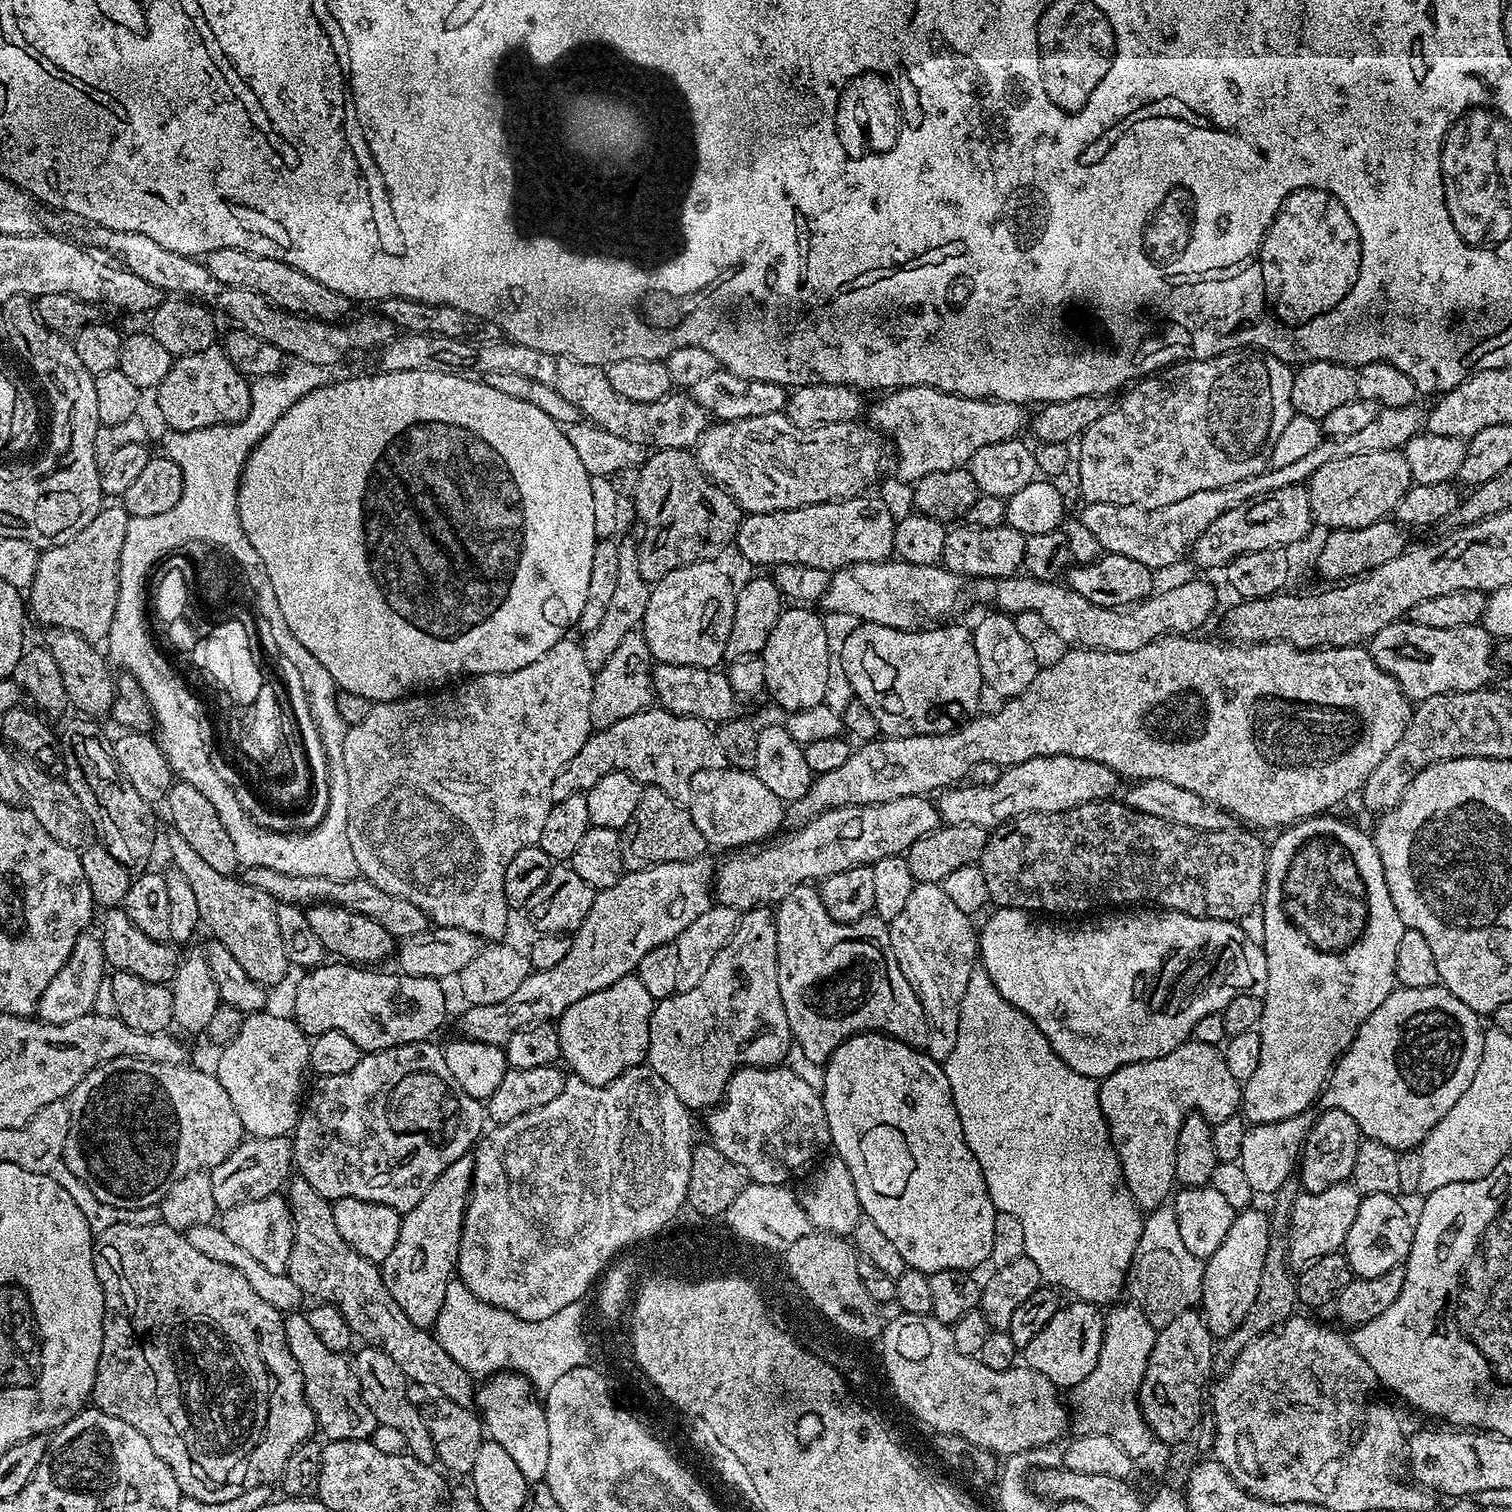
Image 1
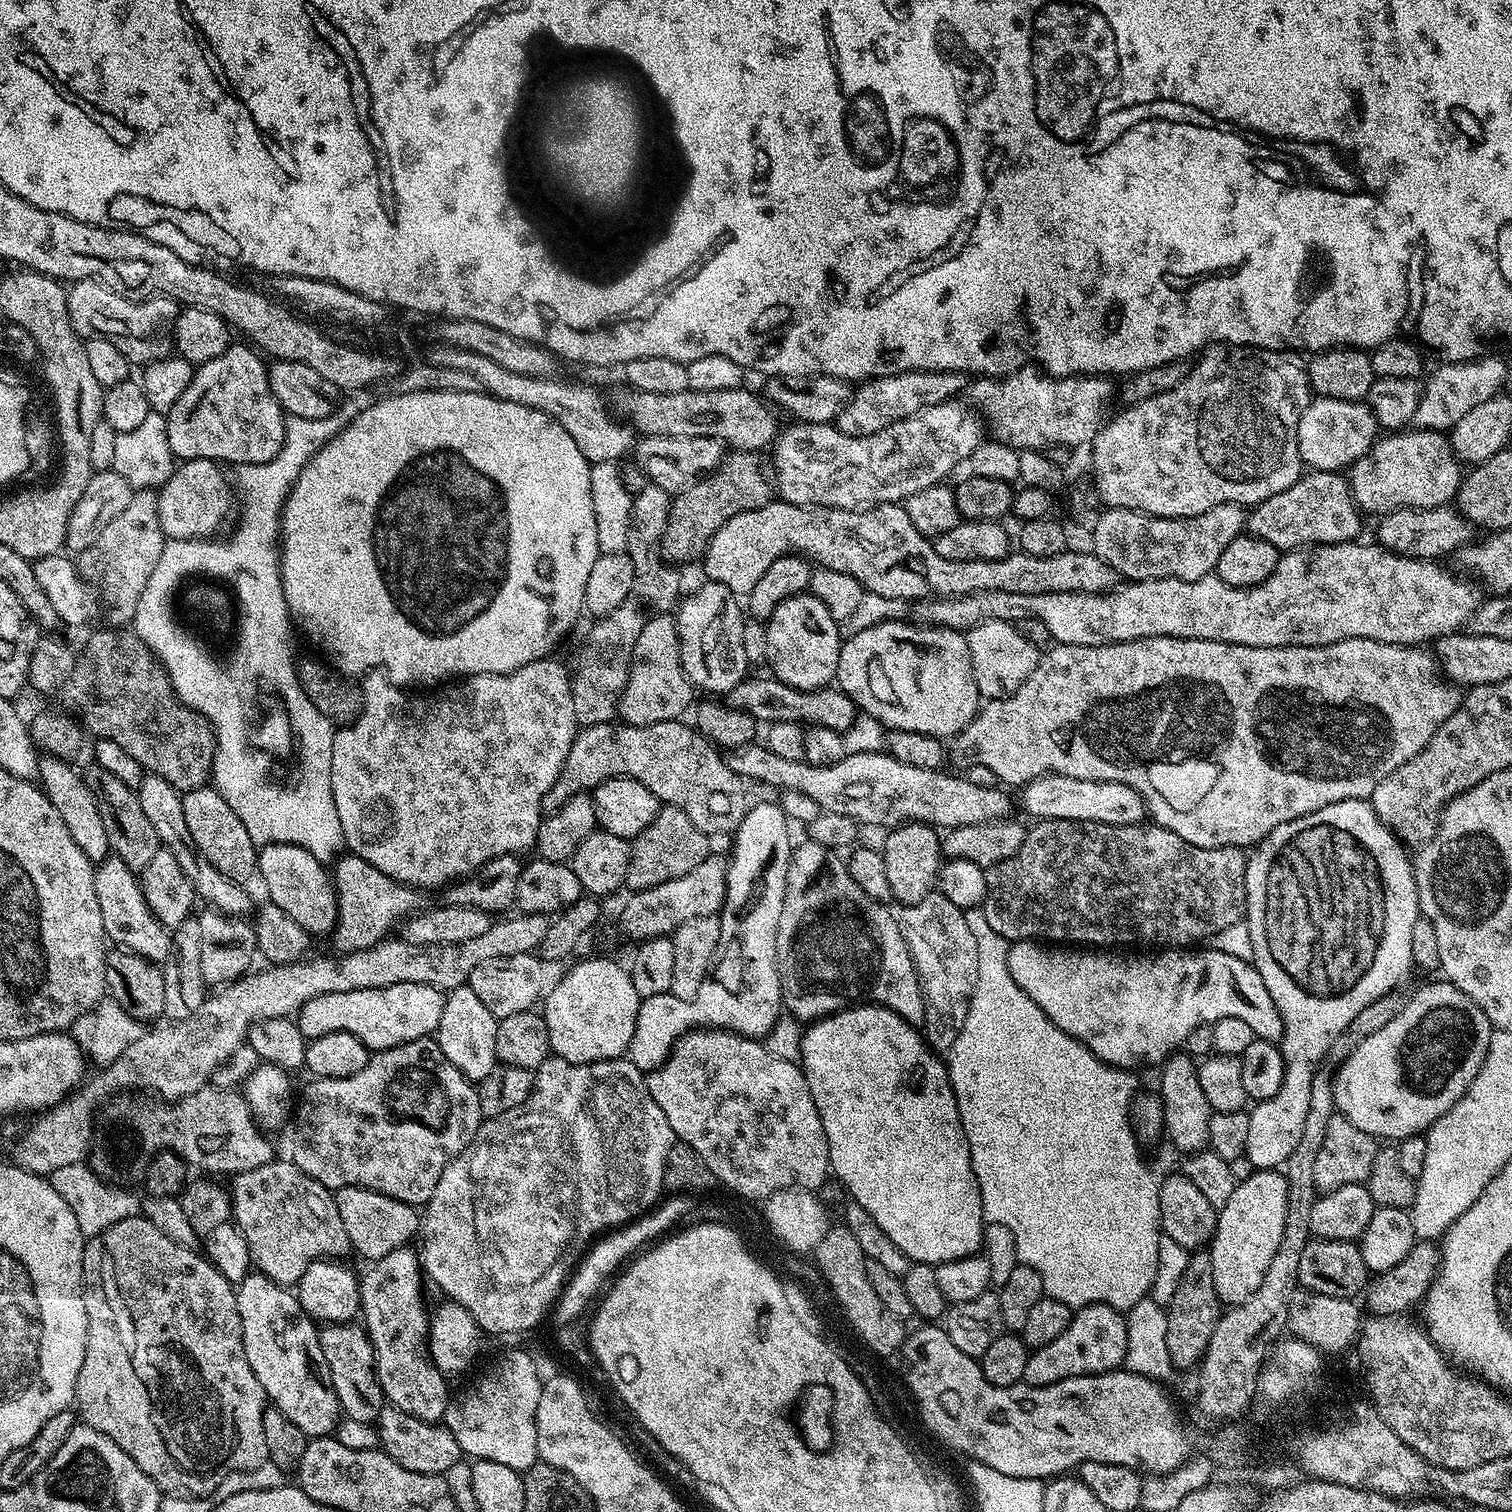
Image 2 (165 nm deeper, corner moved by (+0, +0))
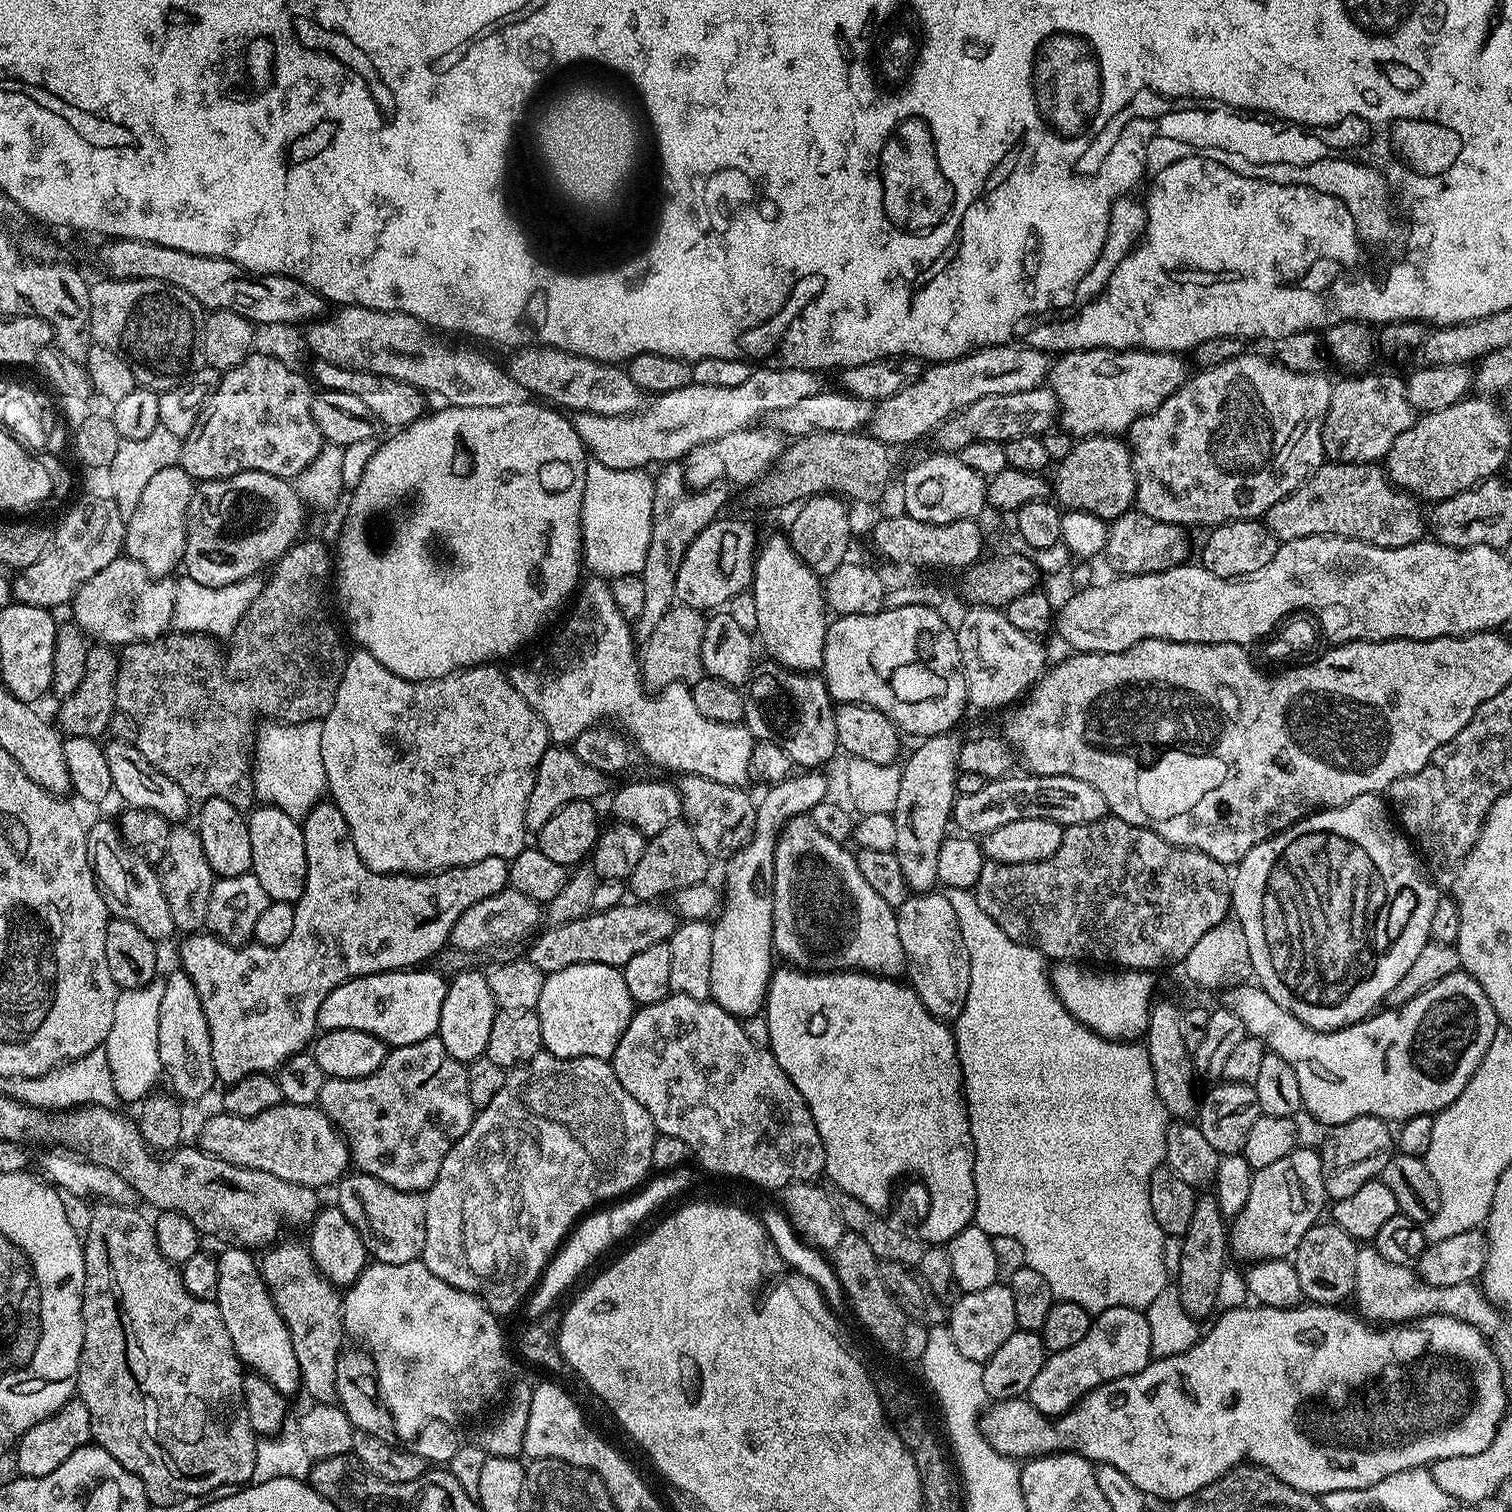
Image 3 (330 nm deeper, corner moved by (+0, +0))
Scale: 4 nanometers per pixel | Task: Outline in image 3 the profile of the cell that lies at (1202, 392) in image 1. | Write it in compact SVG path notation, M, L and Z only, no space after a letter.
M1252 350L1245 351L1244 355L1238 358L1230 358L1230 362L1222 362L1222 366L1214 366L1213 368L1206 368L1197 371L1187 383L1183 384L1178 391L1170 396L1158 408L1151 412L1149 416L1143 416L1142 418L1135 420L1132 423L1132 427L1128 429L1126 433L1126 443L1129 448L1132 449L1132 465L1134 466L1134 474L1136 475L1136 502L1135 507L1142 514L1146 514L1150 518L1158 518L1158 522L1170 522L1171 524L1178 524L1181 526L1189 526L1188 524L1208 524L1207 526L1215 526L1218 524L1225 524L1231 520L1260 520L1267 517L1270 506L1274 506L1274 502L1278 502L1282 498L1286 498L1293 492L1293 490L1300 484L1303 484L1313 472L1318 471L1324 463L1326 463L1326 457L1324 454L1324 423L1326 422L1326 414L1330 410L1330 394L1332 393L1333 381L1327 380L1327 375L1315 374L1312 372L1295 372L1289 368L1285 368L1283 364L1277 362L1275 359L1269 358L1267 360L1264 356L1255 356Z

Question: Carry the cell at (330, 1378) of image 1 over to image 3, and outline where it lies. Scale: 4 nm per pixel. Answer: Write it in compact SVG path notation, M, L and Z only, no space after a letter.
M235 1246L222 1251L217 1255L218 1286L214 1299L226 1330L230 1330L230 1342L234 1342L236 1357L245 1369L266 1378L266 1382L273 1384L285 1398L292 1398L296 1391L301 1391L302 1385L290 1330L272 1300L253 1253Z

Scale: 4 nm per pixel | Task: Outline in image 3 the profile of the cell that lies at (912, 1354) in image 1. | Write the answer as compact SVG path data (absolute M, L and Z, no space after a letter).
M1311 1302L1301 1303L1294 1308L1266 1308L1263 1306L1245 1306L1236 1309L1230 1309L1228 1312L1221 1312L1215 1317L1216 1325L1212 1329L1205 1331L1197 1344L1190 1350L1186 1350L1182 1354L1174 1354L1170 1358L1156 1358L1147 1364L1138 1374L1130 1374L1123 1376L1117 1380L1098 1386L1092 1392L1087 1392L1077 1404L1062 1416L1055 1418L1051 1416L1043 1416L1035 1406L1026 1398L1017 1398L1015 1400L997 1400L991 1406L985 1407L980 1418L980 1430L984 1433L985 1439L988 1440L990 1446L1003 1456L1007 1456L1010 1460L1017 1462L1027 1462L1038 1456L1050 1456L1057 1452L1074 1452L1077 1456L1086 1456L1093 1462L1101 1464L1109 1464L1110 1466L1118 1466L1118 1470L1122 1470L1122 1474L1126 1474L1126 1478L1130 1478L1130 1482L1134 1482L1134 1486L1138 1486L1138 1490L1144 1492L1145 1497L1152 1498L1157 1496L1160 1500L1168 1500L1167 1502L1175 1502L1186 1498L1190 1494L1194 1494L1198 1490L1202 1490L1202 1486L1206 1486L1210 1482L1214 1482L1220 1476L1226 1475L1234 1468L1239 1468L1245 1462L1252 1466L1259 1466L1273 1472L1276 1477L1282 1482L1286 1482L1290 1486L1294 1486L1294 1490L1299 1492L1308 1492L1310 1495L1317 1498L1327 1497L1330 1492L1345 1492L1346 1490L1354 1490L1357 1492L1360 1488L1369 1488L1374 1486L1374 1482L1380 1482L1382 1478L1386 1478L1390 1474L1398 1474L1402 1470L1410 1470L1411 1468L1422 1468L1431 1466L1438 1460L1445 1460L1446 1458L1462 1458L1463 1456L1473 1456L1474 1454L1482 1454L1482 1450L1486 1450L1486 1446L1490 1446L1490 1442L1494 1442L1494 1434L1498 1430L1500 1420L1504 1416L1504 1409L1506 1401L1504 1401L1504 1391L1506 1385L1504 1383L1504 1375L1500 1369L1500 1363L1495 1354L1492 1353L1492 1347L1486 1342L1486 1338L1481 1332L1462 1322L1453 1316L1424 1316L1421 1320L1414 1320L1406 1324L1390 1324L1387 1326L1377 1326L1375 1323L1369 1322L1363 1316L1357 1314L1355 1311L1349 1310L1347 1312L1344 1306L1333 1306L1331 1304L1314 1304Z

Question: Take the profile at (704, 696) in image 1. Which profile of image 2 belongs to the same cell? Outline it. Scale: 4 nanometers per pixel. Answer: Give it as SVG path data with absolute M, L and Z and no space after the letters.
M745 678L742 682L732 685L732 689L726 693L726 702L731 708L742 710L765 725L792 720L801 726L815 726L843 734L854 722L858 713L856 703L836 686L798 690L775 678L752 679Z

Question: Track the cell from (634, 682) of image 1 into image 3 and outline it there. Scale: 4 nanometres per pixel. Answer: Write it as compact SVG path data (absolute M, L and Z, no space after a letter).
M673 606L668 613L654 626L648 639L643 641L640 661L640 675L647 687L659 690L671 684L697 684L705 675L702 662L702 638L706 616L701 609Z

